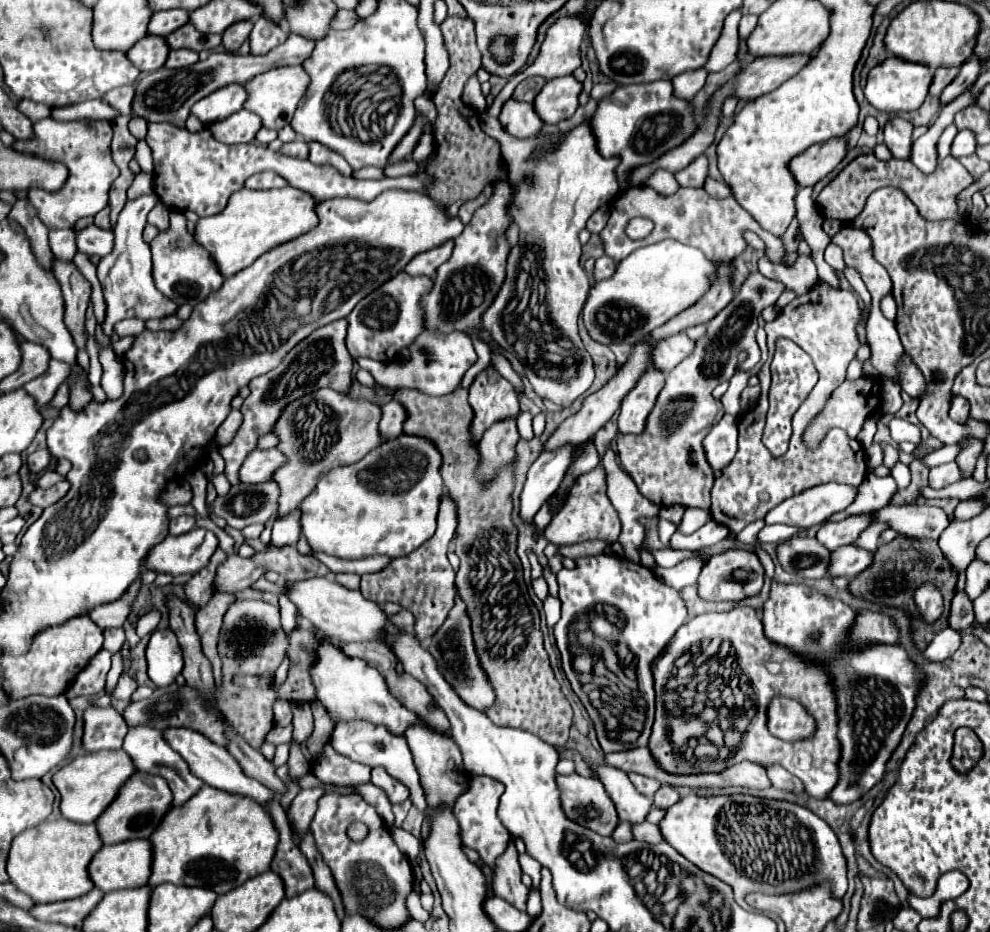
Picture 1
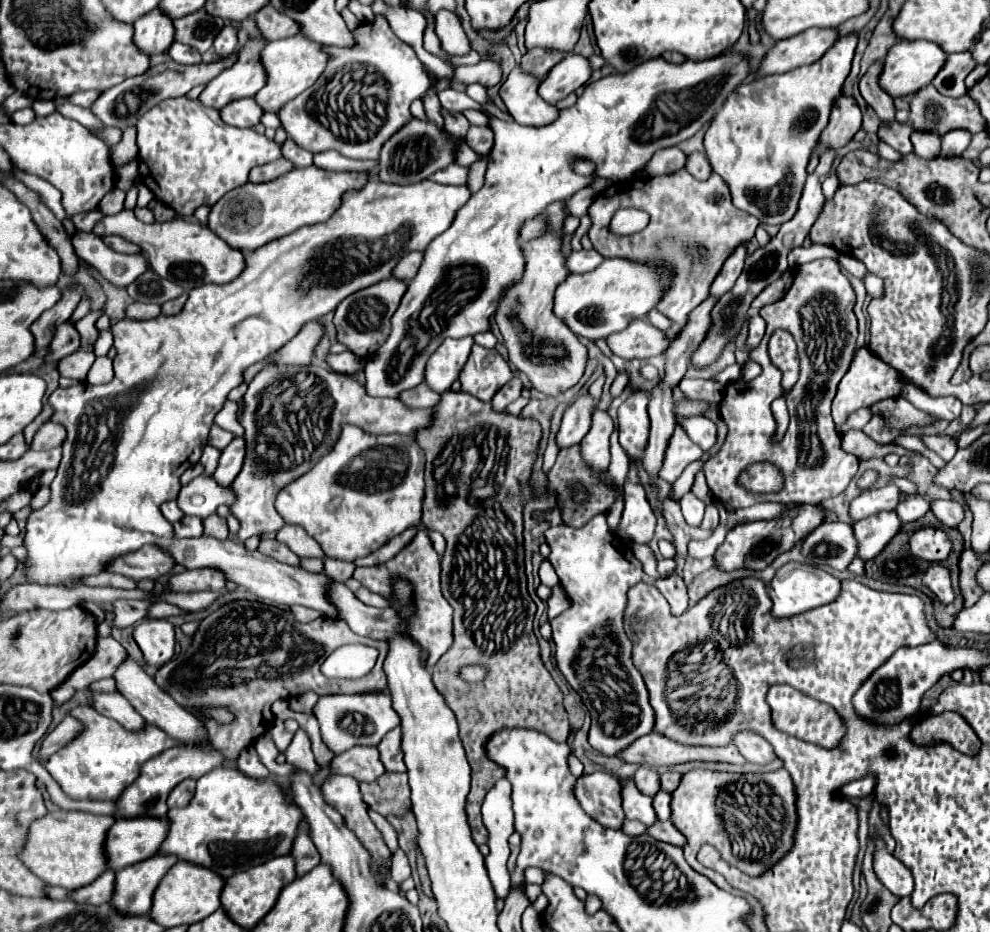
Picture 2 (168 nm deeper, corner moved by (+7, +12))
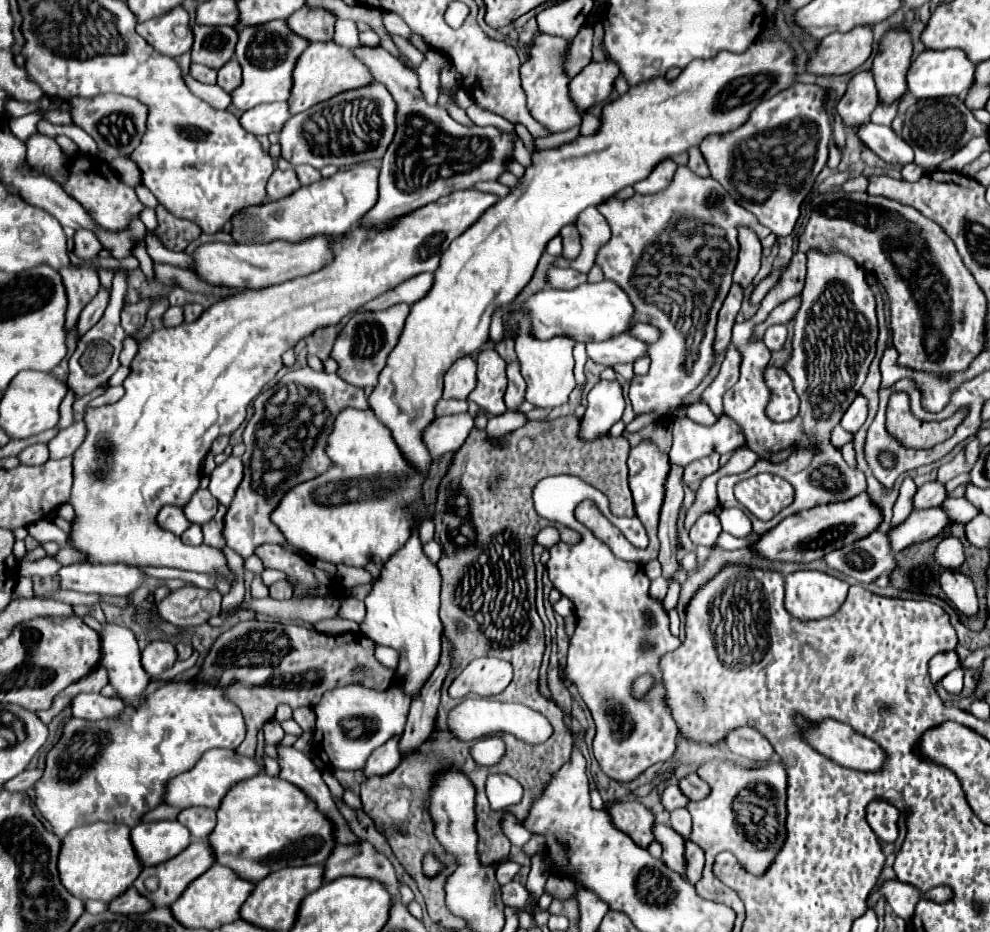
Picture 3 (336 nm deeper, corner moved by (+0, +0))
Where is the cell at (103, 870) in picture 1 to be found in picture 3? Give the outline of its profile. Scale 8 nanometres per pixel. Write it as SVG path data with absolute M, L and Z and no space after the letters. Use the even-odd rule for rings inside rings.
M178 820L138 824L130 832L134 852L142 866L154 866L180 854L190 844L190 832Z

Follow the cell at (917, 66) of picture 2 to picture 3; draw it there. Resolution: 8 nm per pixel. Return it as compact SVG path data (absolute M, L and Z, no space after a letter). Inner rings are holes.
M924 50L908 70L908 90L916 100L938 98L938 96L960 96L970 90L974 82L974 64L966 58L962 50Z

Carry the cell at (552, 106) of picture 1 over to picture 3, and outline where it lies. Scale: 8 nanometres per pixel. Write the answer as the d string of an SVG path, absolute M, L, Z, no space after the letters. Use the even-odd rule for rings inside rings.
M612 60L590 62L578 76L570 80L570 98L574 98L576 106L584 110L592 104L604 102L614 86L614 78L618 76L618 66Z

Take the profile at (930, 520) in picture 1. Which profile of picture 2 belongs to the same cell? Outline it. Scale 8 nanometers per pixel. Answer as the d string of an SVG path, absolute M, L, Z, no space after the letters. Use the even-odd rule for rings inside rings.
M935 500L931 504L931 512L949 528L957 528L965 518L963 506L955 500Z

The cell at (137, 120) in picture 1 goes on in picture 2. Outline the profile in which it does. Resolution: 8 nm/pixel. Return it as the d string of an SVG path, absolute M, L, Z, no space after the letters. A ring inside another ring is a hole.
M127 128L123 132L123 140L119 144L113 146L113 152L111 152L111 158L115 162L117 168L129 164L129 162L135 162L137 160L137 144L135 144L135 128Z

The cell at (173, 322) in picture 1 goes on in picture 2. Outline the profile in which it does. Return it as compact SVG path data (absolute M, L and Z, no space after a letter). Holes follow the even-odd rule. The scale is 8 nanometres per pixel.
M181 294L179 298L165 302L165 304L163 304L163 314L167 314L167 316L177 314L177 312L179 312L179 310L185 306L185 302L187 302L187 294Z

